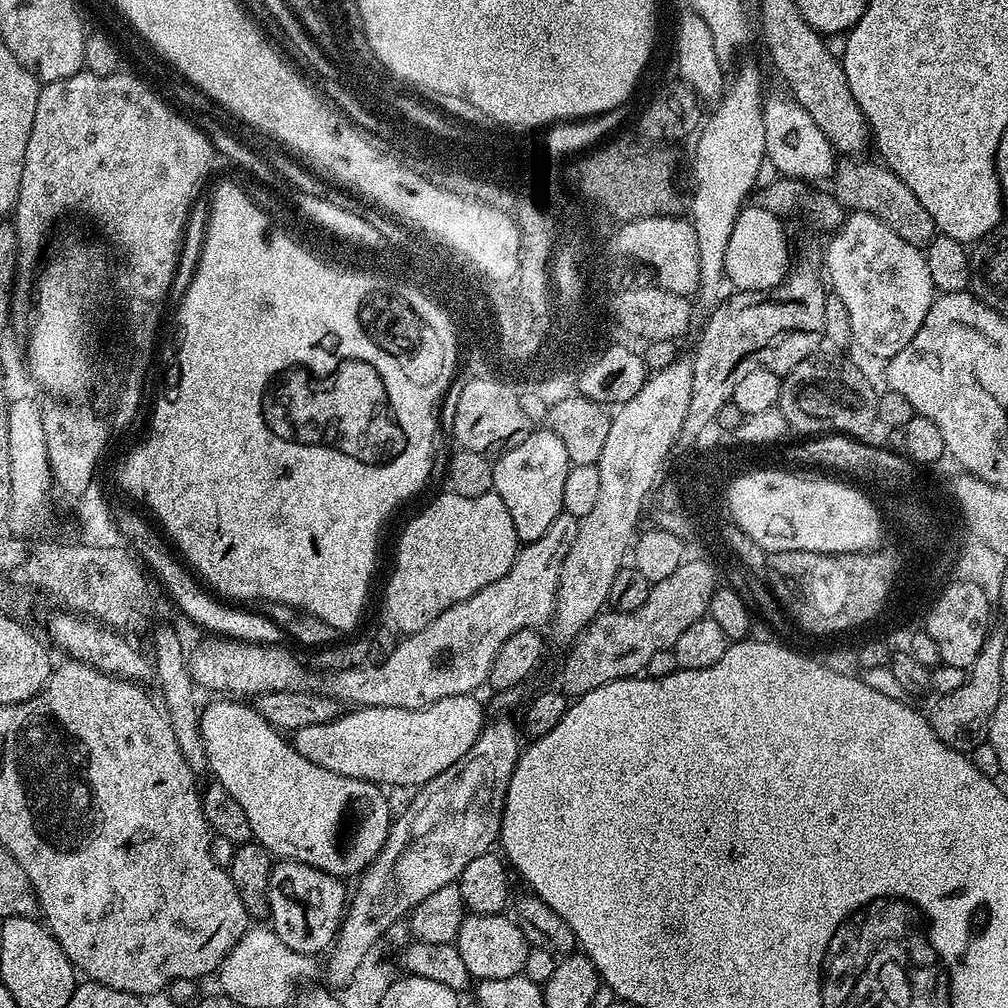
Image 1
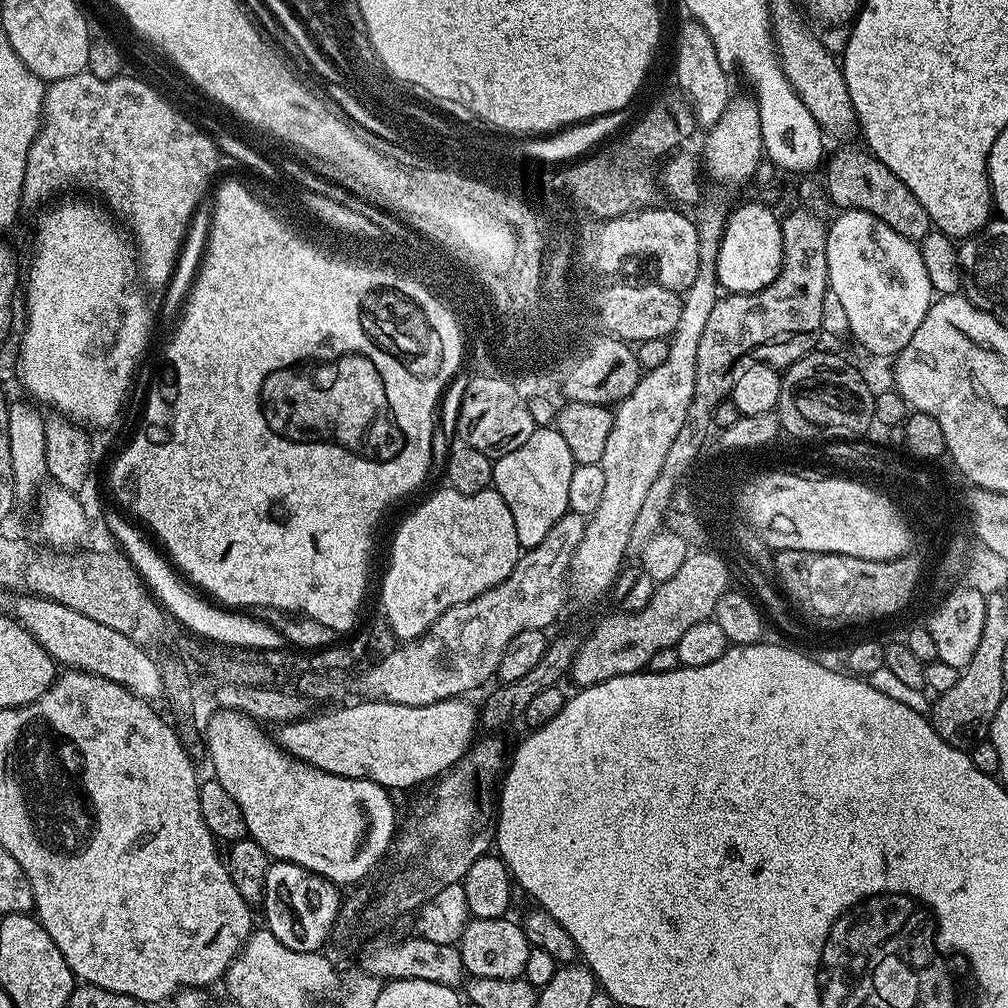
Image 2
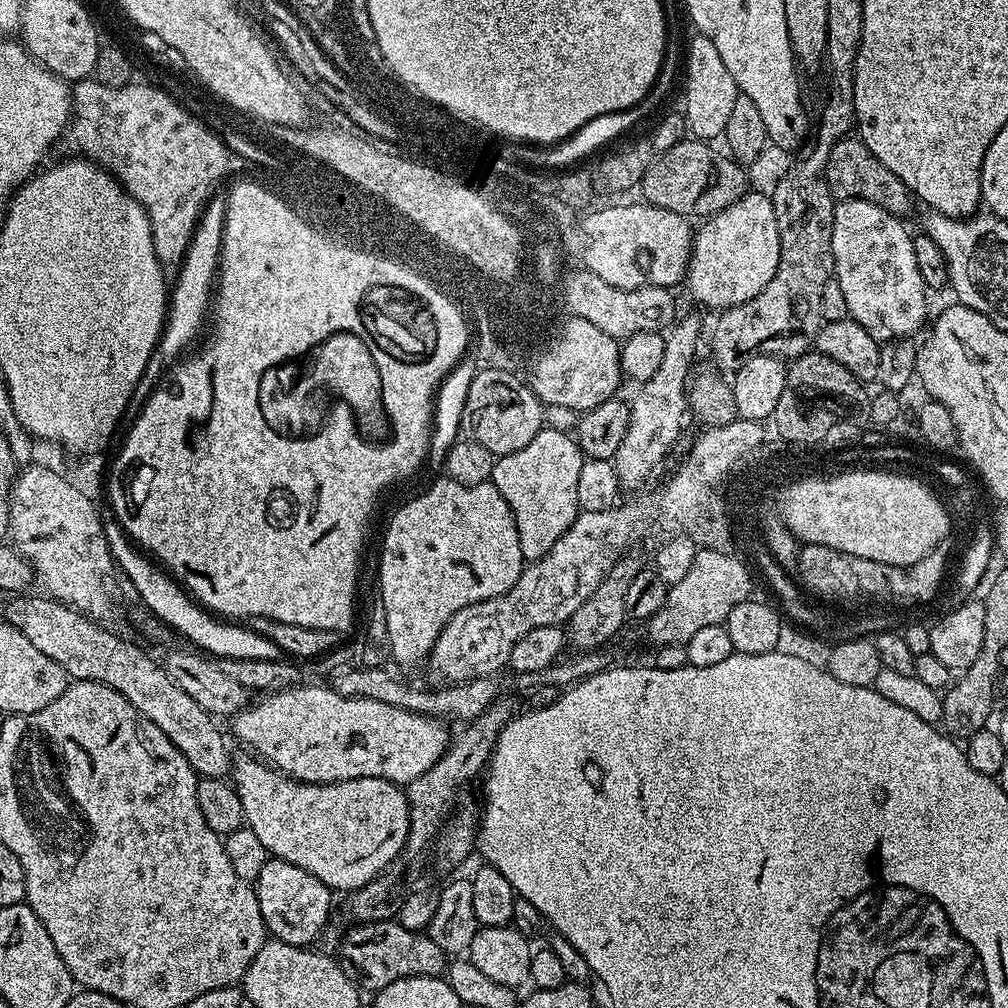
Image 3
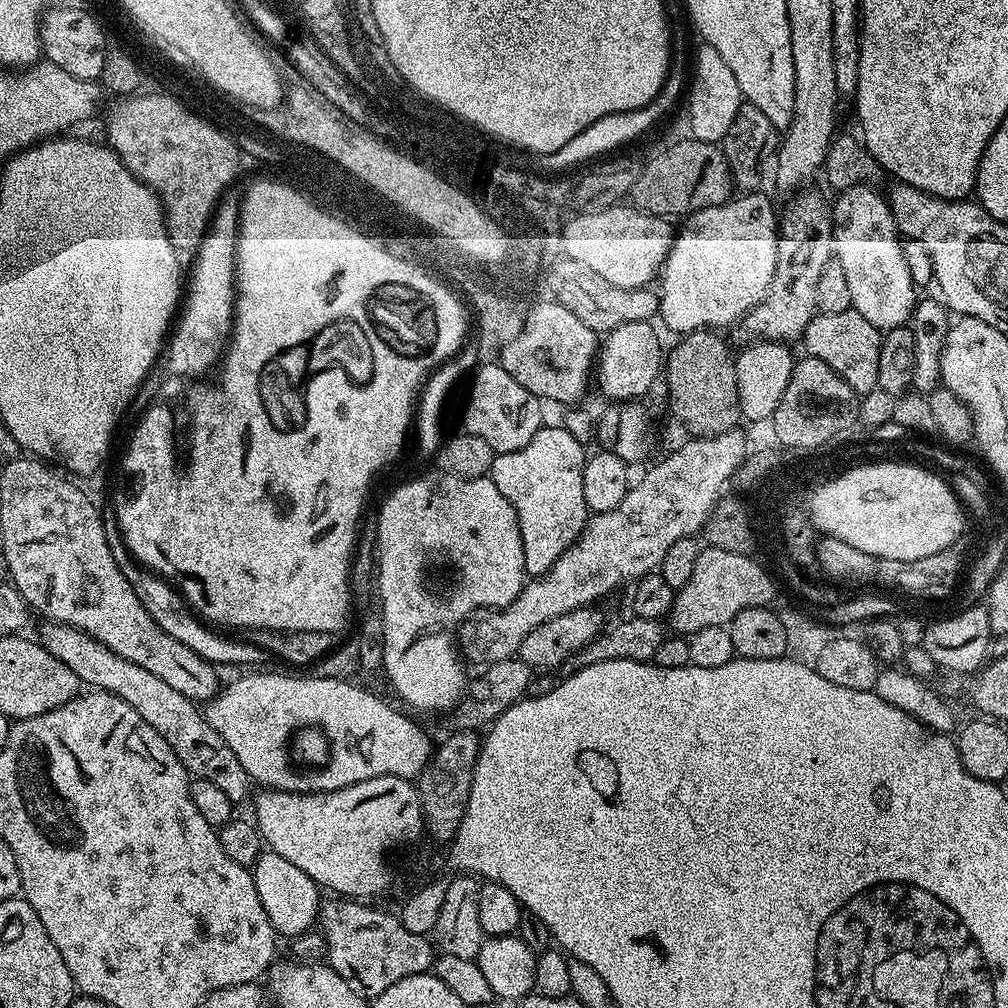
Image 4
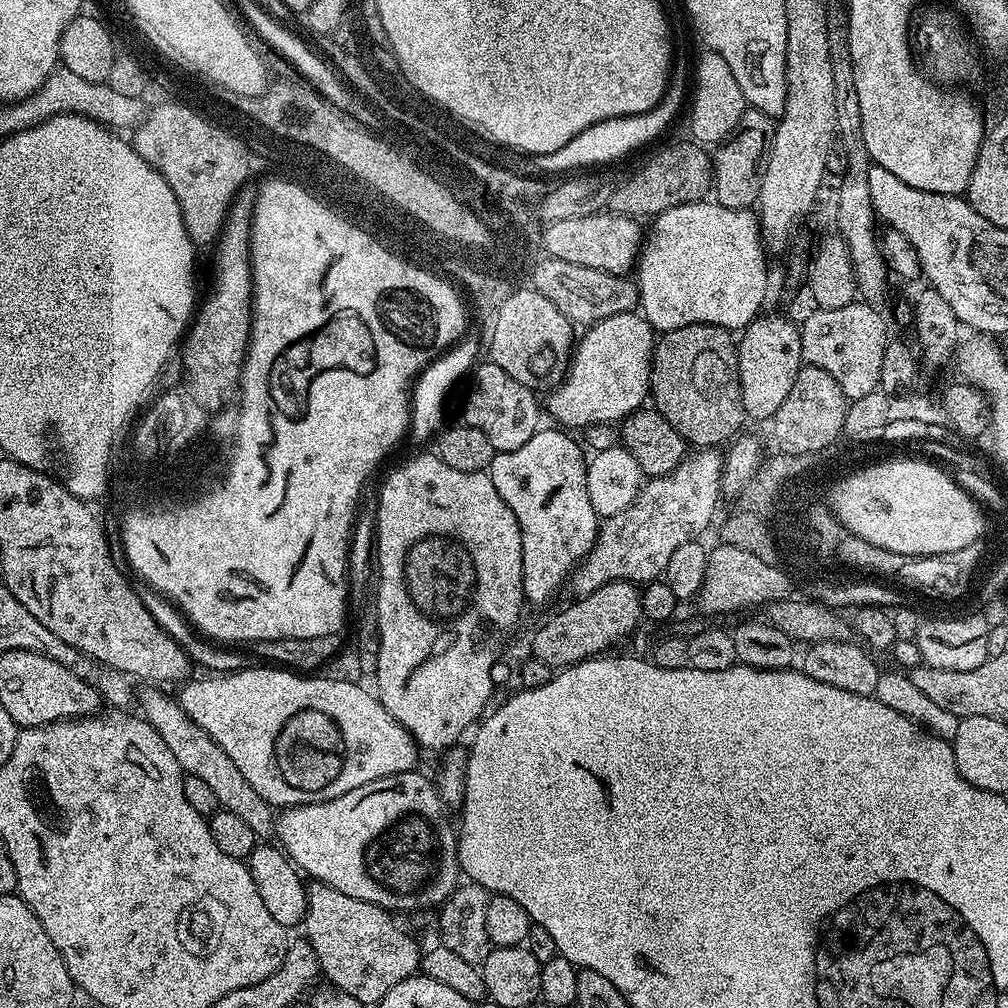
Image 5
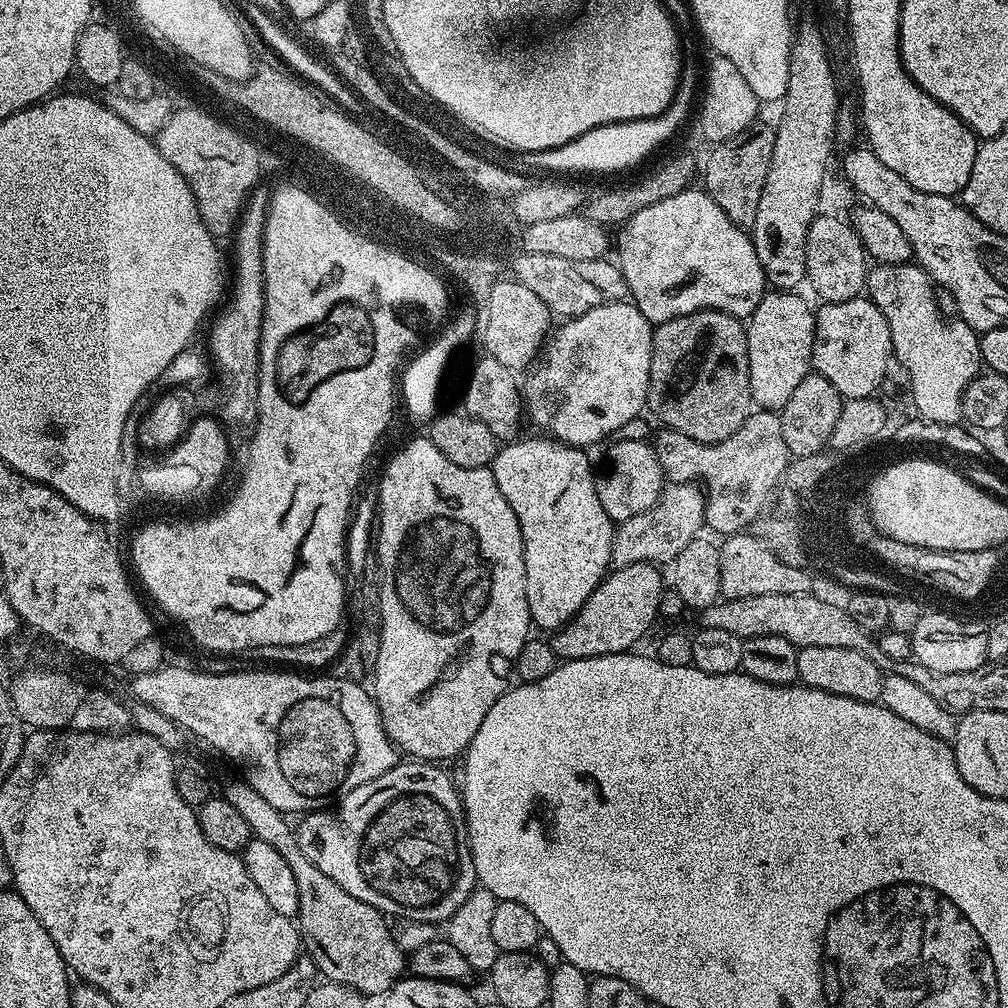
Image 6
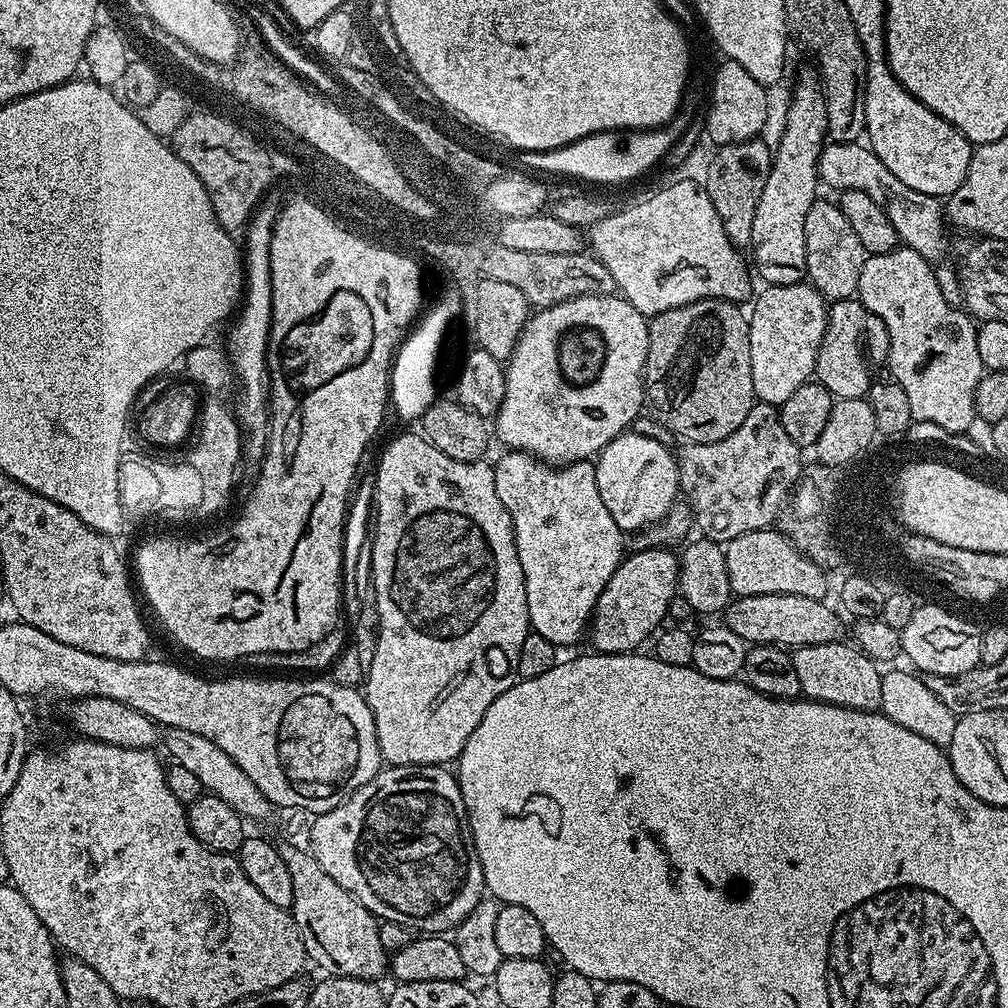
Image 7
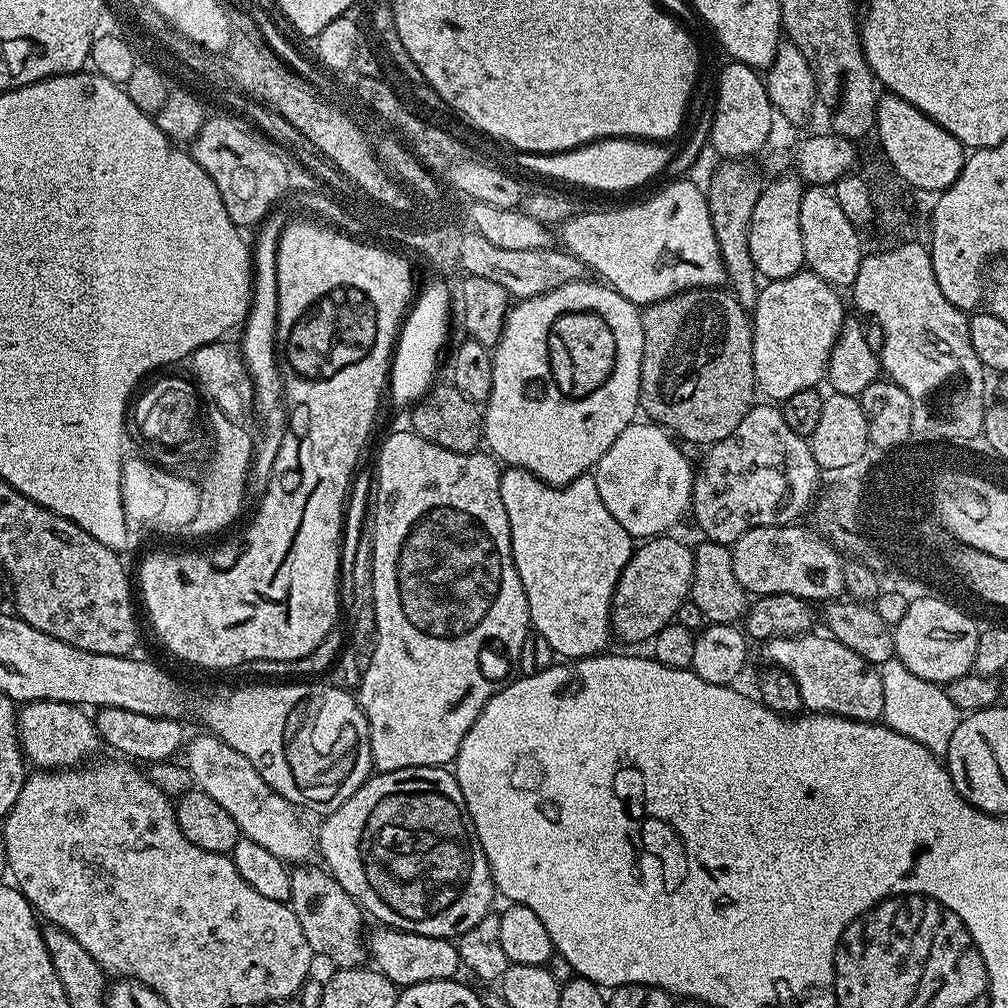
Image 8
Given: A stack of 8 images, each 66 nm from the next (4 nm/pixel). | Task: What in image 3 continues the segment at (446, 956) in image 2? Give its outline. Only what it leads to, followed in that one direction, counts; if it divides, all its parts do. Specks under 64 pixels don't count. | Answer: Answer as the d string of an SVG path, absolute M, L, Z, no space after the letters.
M395 919L357 923L343 933L338 963L345 974L365 993L378 993L402 978L440 978L445 975L450 960L438 946L438 942L434 942L427 934L415 936L406 925L398 923Z

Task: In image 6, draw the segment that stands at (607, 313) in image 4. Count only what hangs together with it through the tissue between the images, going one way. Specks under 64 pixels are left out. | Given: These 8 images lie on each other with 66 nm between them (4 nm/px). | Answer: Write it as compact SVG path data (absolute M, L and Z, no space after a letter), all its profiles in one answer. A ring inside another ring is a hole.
M521 251L511 261L511 275L522 286L534 290L547 306L553 317L571 318L594 310L594 306L618 304L629 299L626 278L620 273L619 263L608 258L598 260L575 260L557 258L555 254L534 254ZM612 263L612 264L611 264Z

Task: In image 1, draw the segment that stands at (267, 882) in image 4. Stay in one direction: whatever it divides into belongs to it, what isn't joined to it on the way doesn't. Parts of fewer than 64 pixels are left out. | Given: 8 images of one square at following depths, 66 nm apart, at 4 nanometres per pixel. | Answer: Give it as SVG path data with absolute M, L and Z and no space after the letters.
M284 860L273 867L268 891L268 910L272 931L290 946L290 950L317 954L329 947L337 937L346 909L345 881L339 876L318 870L296 860Z

